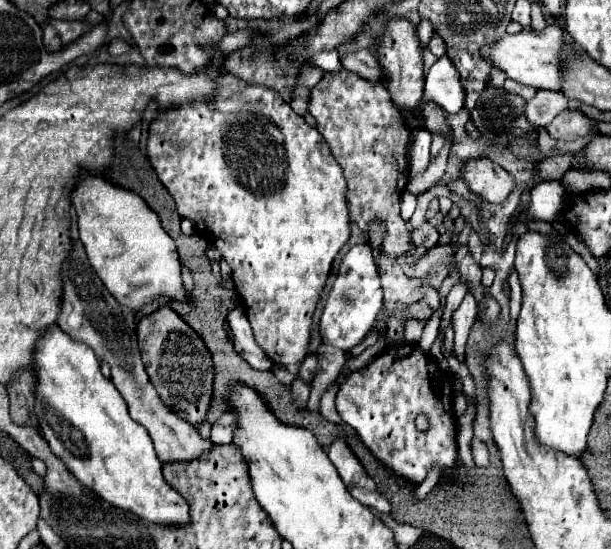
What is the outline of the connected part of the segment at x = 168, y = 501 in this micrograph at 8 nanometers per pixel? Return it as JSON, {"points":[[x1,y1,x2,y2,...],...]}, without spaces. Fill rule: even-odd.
{"points":[[57,325,47,331,47,335,39,341,37,349,39,351,35,351,33,365,33,373,39,381,35,413,39,417,43,437,47,439,53,453,67,465,67,469,71,469,71,475,79,477,81,485,97,493,103,501,111,503,117,509,131,511,147,523,171,529,187,527,191,515,185,497,179,495,179,491,175,491,171,485,167,485,161,471,161,461,157,459,149,433,139,423,131,421,127,403,117,393,115,385,101,375,95,353,87,345,71,341,65,333,61,333]]}

